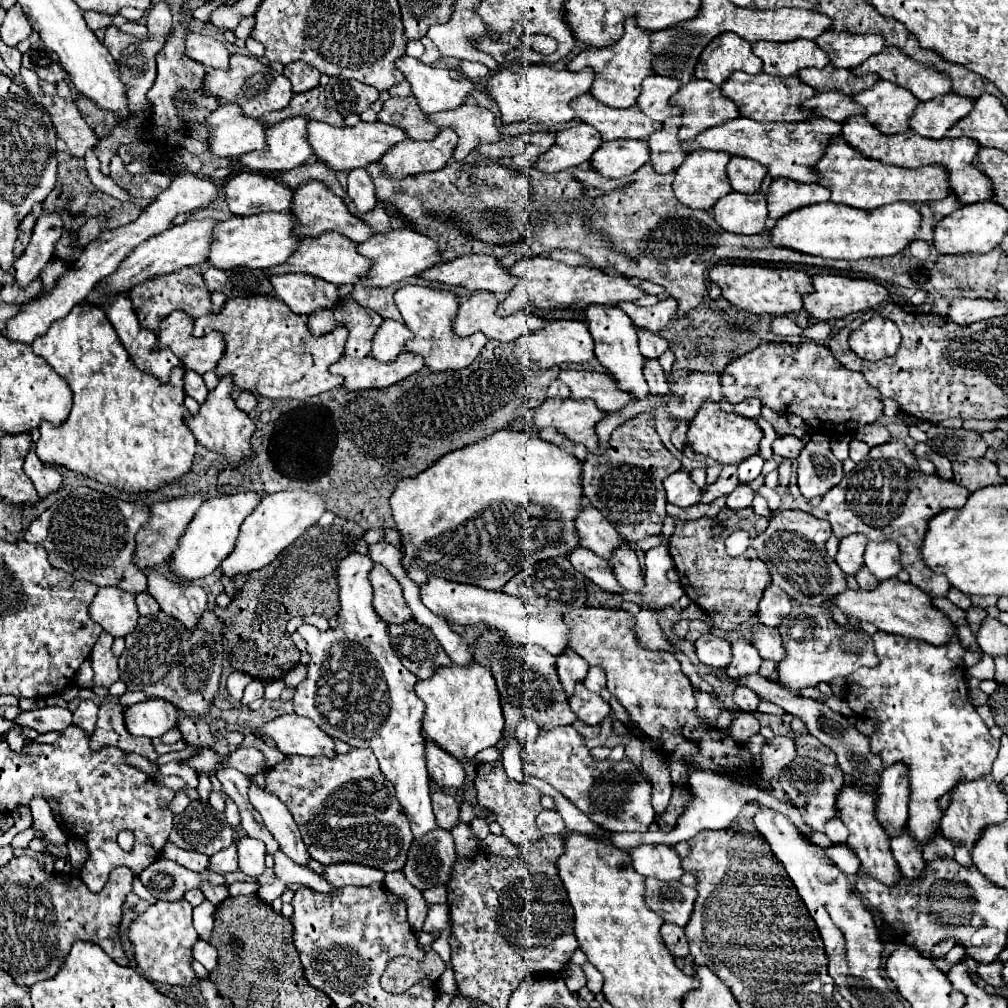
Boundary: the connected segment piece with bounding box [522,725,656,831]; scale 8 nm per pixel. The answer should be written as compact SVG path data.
M572 725L540 733L534 739L532 749L522 755L522 763L526 775L550 783L582 813L588 813L594 823L608 831L648 831L656 821L656 813L650 803L652 787L640 775L636 765L628 757L618 763L612 763L612 759L594 761L590 749L584 745L584 739Z

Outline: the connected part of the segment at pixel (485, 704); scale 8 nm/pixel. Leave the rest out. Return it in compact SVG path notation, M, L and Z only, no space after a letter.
M478 661L468 665L438 667L436 673L416 683L416 695L426 703L424 733L456 759L474 759L478 751L494 747L504 733L504 717L496 679L490 667L482 667Z

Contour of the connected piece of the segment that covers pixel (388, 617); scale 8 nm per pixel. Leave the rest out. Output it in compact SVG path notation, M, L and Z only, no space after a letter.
M374 565L370 571L370 583L374 589L374 609L386 623L402 623L412 619L412 613L400 591L400 583L396 583L384 565Z

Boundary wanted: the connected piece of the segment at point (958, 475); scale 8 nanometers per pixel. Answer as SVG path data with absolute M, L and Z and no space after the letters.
M968 459L964 463L954 463L954 479L970 493L988 485L1006 483L1006 479L998 475L996 463L988 459Z

